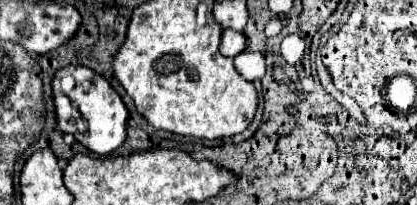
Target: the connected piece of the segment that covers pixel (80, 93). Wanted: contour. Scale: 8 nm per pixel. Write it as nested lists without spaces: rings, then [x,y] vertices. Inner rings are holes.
[[[67,66],[55,74],[53,80],[53,96],[57,108],[57,124],[63,132],[73,134],[77,142],[81,142],[91,152],[103,156],[117,150],[127,138],[127,118],[129,110],[123,104],[121,96],[111,88],[111,84],[85,66]],[[71,76],[75,86],[71,90],[63,88],[63,78]]]

